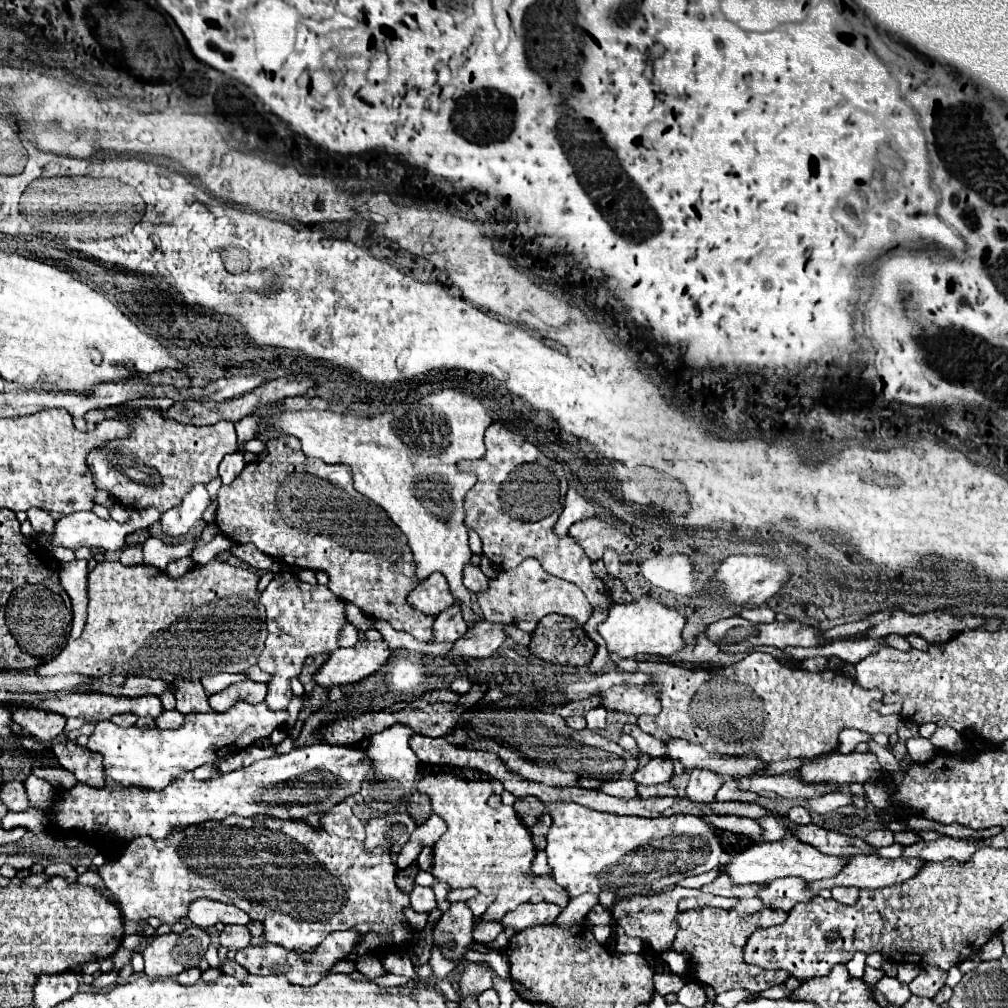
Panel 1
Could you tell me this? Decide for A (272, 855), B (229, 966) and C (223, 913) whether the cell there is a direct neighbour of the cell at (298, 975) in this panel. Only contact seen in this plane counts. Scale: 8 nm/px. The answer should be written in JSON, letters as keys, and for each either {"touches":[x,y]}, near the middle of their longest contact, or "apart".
{"A":{"touches":[318,945]},"B":{"touches":[242,966]},"C":"apart"}

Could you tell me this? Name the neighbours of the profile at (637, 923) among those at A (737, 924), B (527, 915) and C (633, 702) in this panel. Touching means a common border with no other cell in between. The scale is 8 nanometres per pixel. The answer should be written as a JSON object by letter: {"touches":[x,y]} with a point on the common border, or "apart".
{"A":{"touches":[722,895]},"B":"apart","C":"apart"}

